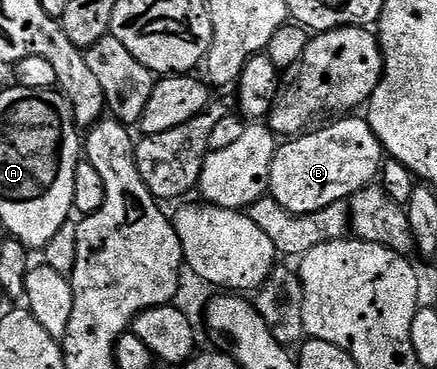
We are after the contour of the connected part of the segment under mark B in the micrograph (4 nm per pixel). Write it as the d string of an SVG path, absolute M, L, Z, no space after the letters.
M348 114L343 118L336 118L333 124L320 128L317 132L305 131L287 142L281 143L276 150L276 157L270 166L268 192L290 214L301 216L322 210L339 200L347 201L358 190L367 188L379 177L382 161L386 153L381 148L374 130L369 126L367 119Z

